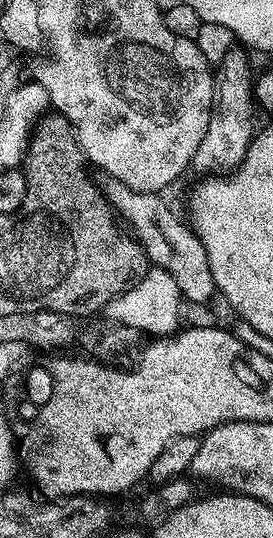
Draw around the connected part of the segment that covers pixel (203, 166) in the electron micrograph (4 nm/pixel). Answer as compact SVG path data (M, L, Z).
M232 47L223 61L218 62L215 79L215 104L211 106L209 127L197 151L193 151L190 168L196 169L199 175L225 175L245 159L251 138L257 132L255 125L255 86L248 50L243 47Z

